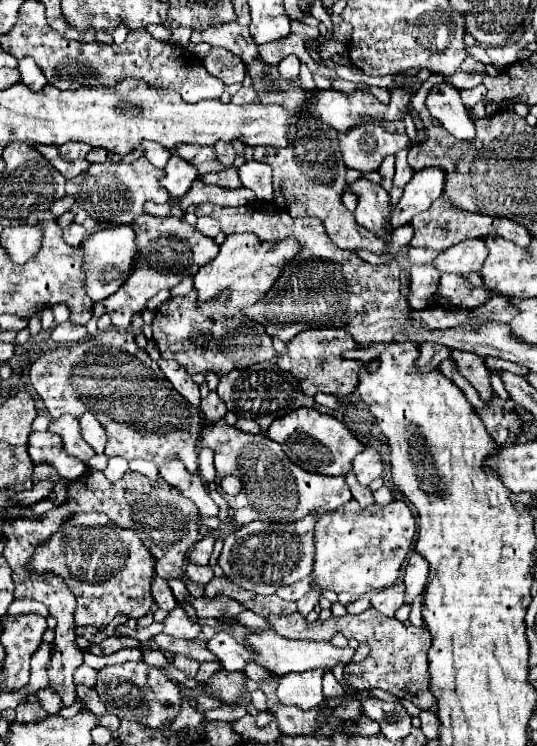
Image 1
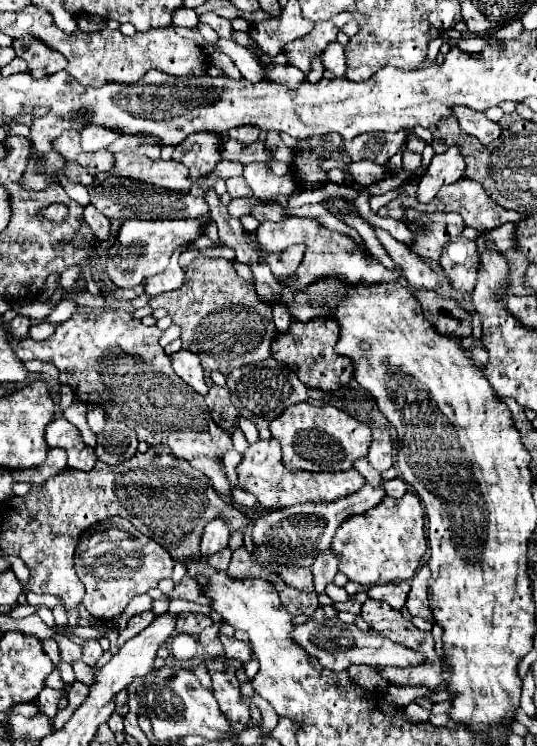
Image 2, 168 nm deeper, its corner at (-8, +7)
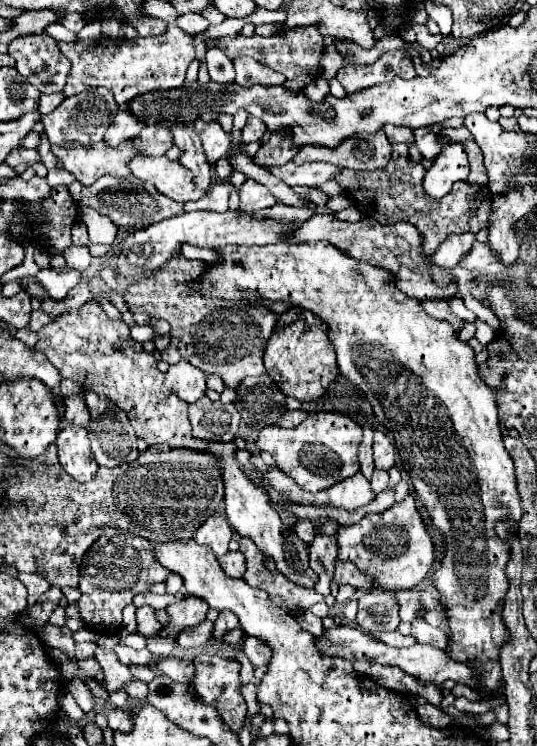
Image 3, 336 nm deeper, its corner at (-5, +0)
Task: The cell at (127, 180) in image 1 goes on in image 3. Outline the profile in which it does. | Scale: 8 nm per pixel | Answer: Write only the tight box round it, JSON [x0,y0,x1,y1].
[129,156,205,200]

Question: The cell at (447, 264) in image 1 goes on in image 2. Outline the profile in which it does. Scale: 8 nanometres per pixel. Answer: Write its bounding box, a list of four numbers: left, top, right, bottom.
[476,223,516,253]

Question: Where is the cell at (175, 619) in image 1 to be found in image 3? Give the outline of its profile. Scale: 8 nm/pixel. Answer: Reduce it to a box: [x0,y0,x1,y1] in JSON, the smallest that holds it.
[177,620,213,648]

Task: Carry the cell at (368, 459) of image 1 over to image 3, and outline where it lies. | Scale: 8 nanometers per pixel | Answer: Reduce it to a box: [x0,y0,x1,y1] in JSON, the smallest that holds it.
[373,430,395,470]

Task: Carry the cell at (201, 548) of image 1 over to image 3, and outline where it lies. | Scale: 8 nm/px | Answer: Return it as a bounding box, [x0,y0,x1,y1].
[195,512,233,556]

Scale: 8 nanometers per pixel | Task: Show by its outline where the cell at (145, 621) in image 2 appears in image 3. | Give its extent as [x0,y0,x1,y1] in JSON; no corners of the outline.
[137,606,161,636]

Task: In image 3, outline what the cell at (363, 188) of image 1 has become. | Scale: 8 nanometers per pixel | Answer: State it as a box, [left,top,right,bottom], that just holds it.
[433,234,477,268]

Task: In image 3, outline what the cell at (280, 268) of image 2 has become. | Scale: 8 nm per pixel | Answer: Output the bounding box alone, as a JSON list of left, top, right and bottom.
[189,242,521,690]

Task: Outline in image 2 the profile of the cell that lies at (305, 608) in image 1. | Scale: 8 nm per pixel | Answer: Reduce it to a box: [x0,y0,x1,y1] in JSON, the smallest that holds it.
[312,551,338,593]

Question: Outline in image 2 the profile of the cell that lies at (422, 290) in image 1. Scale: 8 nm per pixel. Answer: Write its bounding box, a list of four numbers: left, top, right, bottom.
[438,237,480,293]

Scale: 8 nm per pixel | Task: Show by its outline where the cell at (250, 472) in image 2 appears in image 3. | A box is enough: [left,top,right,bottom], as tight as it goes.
[331,472,375,510]

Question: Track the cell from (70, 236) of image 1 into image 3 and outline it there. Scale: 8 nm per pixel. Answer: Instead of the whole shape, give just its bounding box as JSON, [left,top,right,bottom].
[81,208,119,244]

